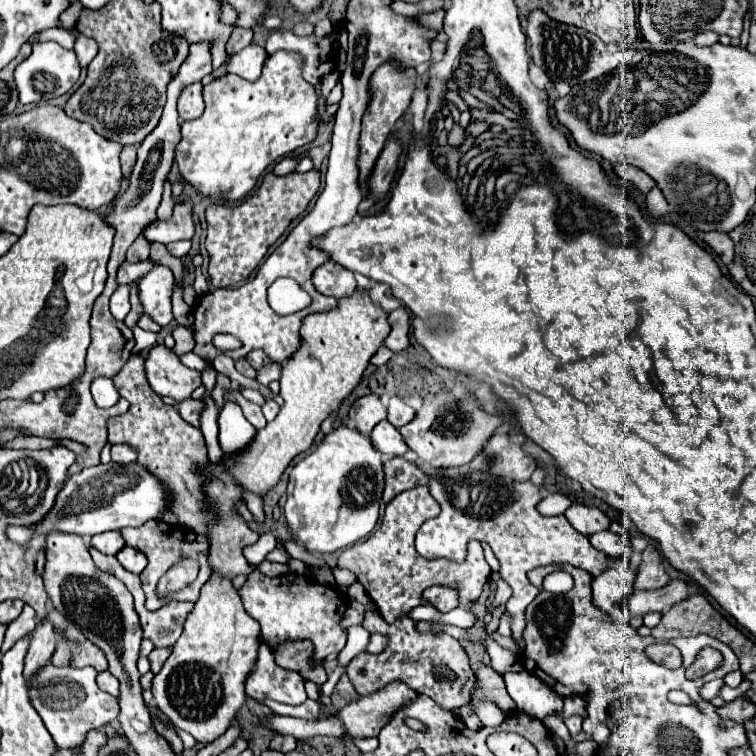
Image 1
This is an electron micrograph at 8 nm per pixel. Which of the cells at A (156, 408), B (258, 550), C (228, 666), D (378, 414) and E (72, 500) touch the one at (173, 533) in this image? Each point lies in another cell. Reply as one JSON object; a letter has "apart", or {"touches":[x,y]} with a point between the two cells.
{"A":{"touches":[190,530]},"B":"apart","C":{"touches":[208,565]},"D":"apart","E":{"touches":[140,524]}}

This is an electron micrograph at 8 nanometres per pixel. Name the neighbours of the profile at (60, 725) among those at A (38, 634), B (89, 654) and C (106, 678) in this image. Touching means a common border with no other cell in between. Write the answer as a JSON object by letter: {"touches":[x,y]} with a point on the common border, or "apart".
{"A":{"touches":[39,671]},"B":{"touches":[84,666]},"C":{"touches":[101,688]}}

